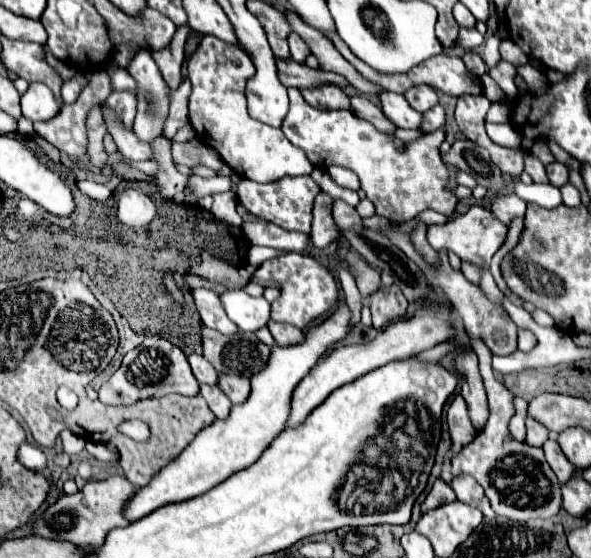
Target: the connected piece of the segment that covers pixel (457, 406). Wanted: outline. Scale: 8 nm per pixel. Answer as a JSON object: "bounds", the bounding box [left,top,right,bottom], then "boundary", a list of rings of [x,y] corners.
{"bounds":[447,395,477,459],"boundary":[[[455,395],[455,399],[451,401],[451,405],[447,409],[447,423],[449,423],[449,433],[453,439],[453,451],[447,455],[447,459],[451,459],[453,453],[457,453],[457,449],[461,449],[461,445],[467,445],[477,435],[471,419],[469,419],[469,407],[467,407],[467,401],[463,399],[463,395]]]}

